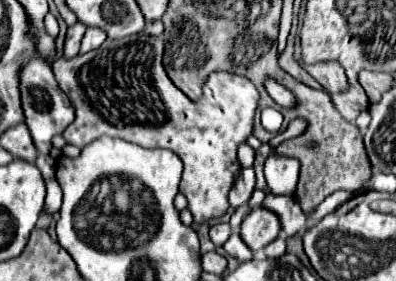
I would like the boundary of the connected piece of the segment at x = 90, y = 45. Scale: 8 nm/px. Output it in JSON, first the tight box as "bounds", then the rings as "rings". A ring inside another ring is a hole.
{"bounds":[80,27,106,53],"rings":[[[88,27],[86,35],[84,35],[84,39],[82,39],[80,53],[88,53],[88,51],[100,47],[104,41],[106,41],[106,33],[104,33],[102,29],[98,29],[98,27]]]}

